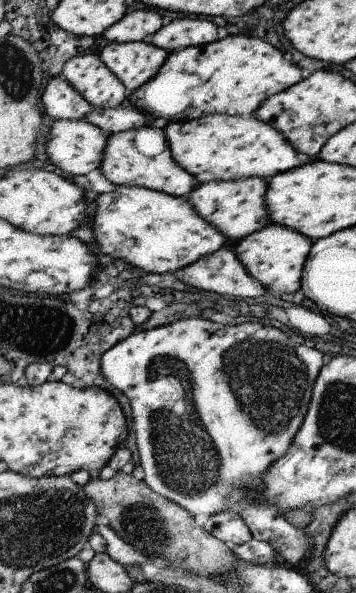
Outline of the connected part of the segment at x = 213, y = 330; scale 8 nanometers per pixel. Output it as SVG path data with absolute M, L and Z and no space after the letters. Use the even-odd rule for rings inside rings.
M192 317L177 320L172 324L159 326L151 329L138 330L133 332L128 338L121 340L116 346L107 350L101 358L101 373L112 386L122 390L130 399L132 414L134 417L134 432L138 447L138 456L144 470L145 483L157 492L160 496L179 504L193 515L220 513L224 510L232 510L244 519L248 525L252 536L257 541L269 542L276 549L280 558L280 563L292 566L304 566L311 554L312 543L306 536L305 529L292 526L284 519L286 511L274 507L273 505L257 506L257 496L263 495L259 492L261 484L264 482L264 474L272 466L276 459L280 459L292 446L293 438L310 404L313 386L316 382L320 368L322 368L322 354L318 350L308 350L304 345L296 344L292 346L292 340L282 332L272 326L262 325L258 320L250 323L222 325L201 317Z

